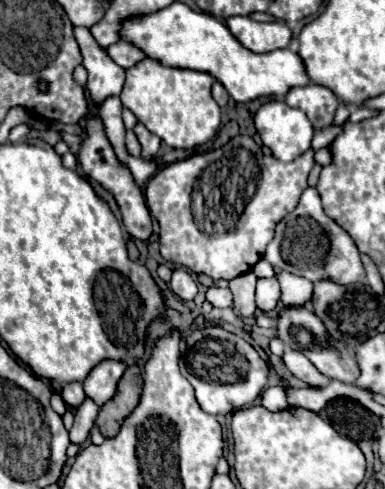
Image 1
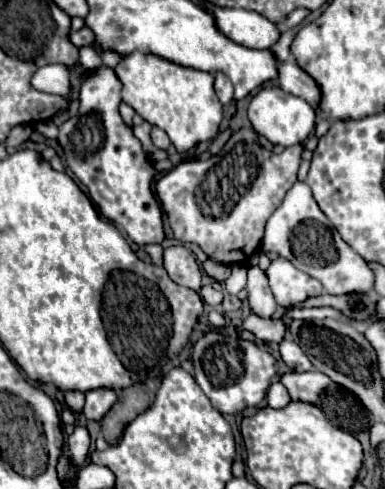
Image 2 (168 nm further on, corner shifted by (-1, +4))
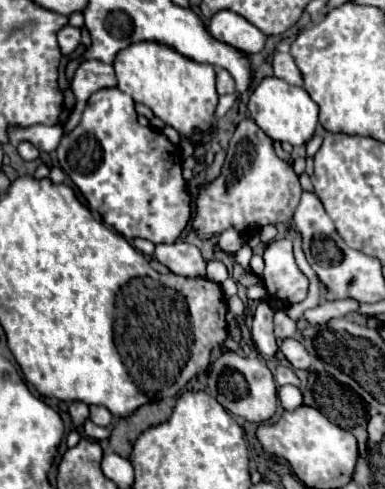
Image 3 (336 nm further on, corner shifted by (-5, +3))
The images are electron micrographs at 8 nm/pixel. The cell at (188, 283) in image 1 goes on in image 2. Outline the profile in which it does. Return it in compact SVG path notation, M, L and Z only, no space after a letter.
M179 244L179 246L167 248L163 254L163 266L175 284L199 292L201 268L195 260L195 254L187 246Z

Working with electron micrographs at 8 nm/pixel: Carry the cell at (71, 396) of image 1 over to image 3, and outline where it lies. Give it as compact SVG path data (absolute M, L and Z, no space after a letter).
M73 401L69 405L69 415L71 415L75 427L81 427L87 421L87 417L89 417L89 405L85 405L81 401Z

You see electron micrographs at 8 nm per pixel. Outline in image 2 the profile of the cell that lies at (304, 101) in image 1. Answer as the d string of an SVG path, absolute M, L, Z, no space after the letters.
M281 62L279 64L279 86L285 92L289 92L289 94L307 100L309 106L315 112L319 112L319 106L321 106L321 88L297 64L293 64L293 62Z

